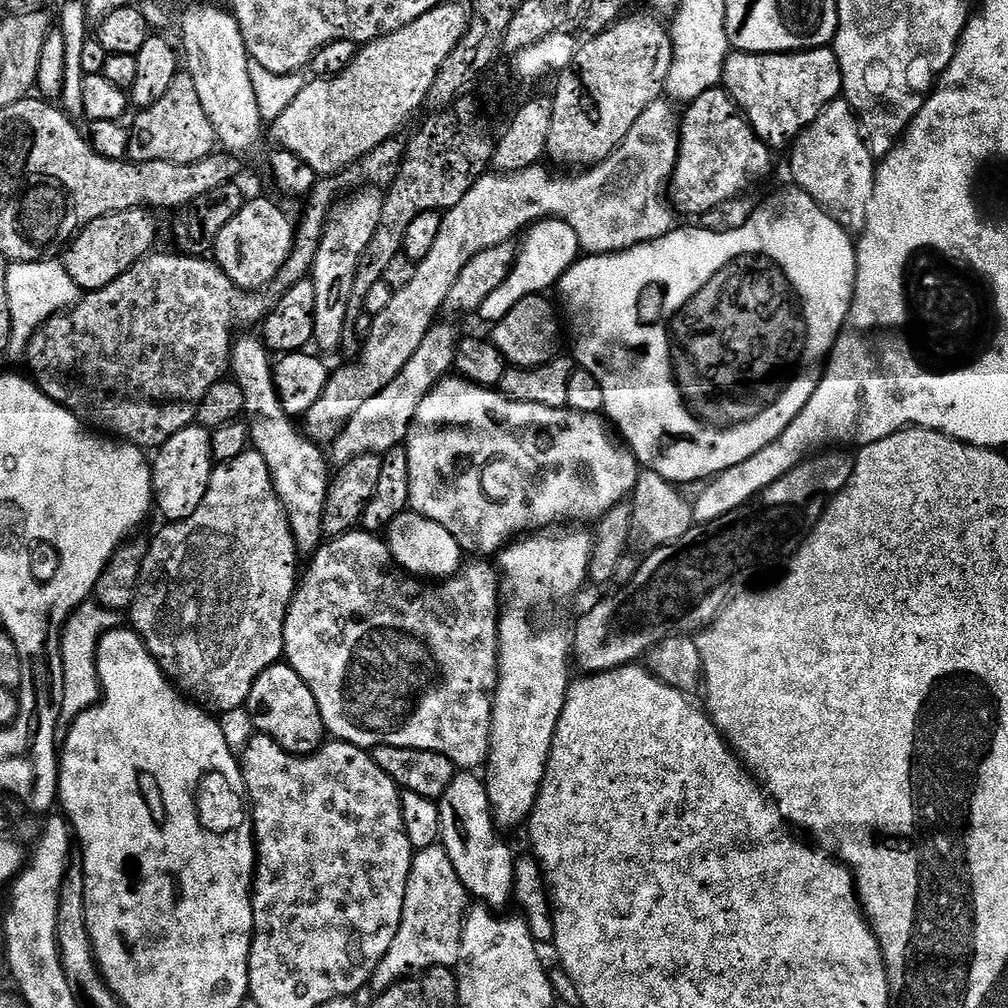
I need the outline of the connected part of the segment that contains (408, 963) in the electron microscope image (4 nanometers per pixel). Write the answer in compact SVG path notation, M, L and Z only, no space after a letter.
M437 842L419 849L412 858L398 934L382 962L375 968L370 981L373 993L380 995L400 980L432 968L455 967L460 961L464 917L469 906L468 892L454 870L444 846Z

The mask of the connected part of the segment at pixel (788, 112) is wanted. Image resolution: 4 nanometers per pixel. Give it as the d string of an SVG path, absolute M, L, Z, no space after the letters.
M831 47L810 48L807 52L737 52L733 51L724 62L723 87L732 95L740 111L747 117L756 137L763 140L769 149L787 149L828 104L841 99L843 76L839 60Z

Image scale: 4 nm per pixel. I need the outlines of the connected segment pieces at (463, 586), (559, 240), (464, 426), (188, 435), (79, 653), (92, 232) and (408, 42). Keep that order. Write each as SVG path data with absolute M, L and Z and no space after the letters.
M353 530L347 532L345 536L331 537L327 542L321 543L316 551L311 555L312 566L308 570L308 574L299 581L296 595L292 598L292 605L288 607L286 614L286 622L284 623L284 654L283 659L291 666L292 669L306 682L306 686L310 686L310 690L314 694L314 698L318 702L318 710L322 714L322 722L325 729L329 733L332 732L337 741L346 744L356 744L359 748L372 750L375 744L388 744L389 749L393 748L417 748L418 750L426 750L427 752L437 752L446 758L450 758L452 763L460 770L476 770L479 769L479 764L484 760L484 749L488 746L488 737L492 729L492 699L496 691L496 683L498 681L498 651L500 648L500 621L498 613L501 611L502 603L500 604L500 596L502 598L502 580L498 575L497 569L492 568L488 564L468 564L465 563L460 571L454 576L449 576L443 582L428 582L425 588L421 588L421 584L417 579L404 578L408 580L400 580L402 577L401 569L398 567L395 560L392 558L392 551L389 550L387 543L379 535L363 530Z
M545 218L531 225L526 235L528 237L525 238L524 245L522 243L519 245L516 263L512 265L512 273L506 278L506 282L502 282L502 286L498 286L498 290L494 290L494 294L490 294L490 298L486 298L486 302L482 302L482 306L478 309L478 316L488 320L487 322L506 318L506 314L510 314L510 310L514 310L514 306L518 306L522 298L547 293L549 291L547 288L551 284L553 287L581 255L578 234L574 234L574 230L565 220Z
M463 378L442 379L426 394L417 414L409 426L406 447L408 450L408 465L410 466L410 498L409 505L415 511L422 513L426 518L446 526L450 534L460 543L461 549L468 552L493 552L499 553L508 547L517 538L523 537L523 530L510 530L512 526L512 512L506 508L506 502L496 502L490 496L486 474L490 466L498 462L506 462L514 458L514 464L520 466L524 472L526 482L526 496L540 496L540 476L544 478L552 466L554 454L554 434L564 434L564 426L590 432L592 444L600 446L604 452L604 444L614 439L611 431L604 431L605 421L595 413L582 413L572 411L564 414L564 407L551 408L542 404L531 404L521 400L513 400L505 396L503 391L482 388L479 384Z
M201 424L188 425L157 449L155 456L152 484L157 509L171 523L188 518L200 506L208 490L214 467L211 431Z
M85 602L73 612L64 625L60 638L62 670L64 671L64 693L62 694L61 721L78 719L87 708L93 708L102 695L99 670L96 668L96 651L100 640L107 632L117 627L117 613L99 602Z
M147 207L112 212L88 223L73 237L62 263L81 291L89 292L109 285L155 249L158 224L151 214Z
M445 2L442 6L422 14L422 18L414 18L410 26L402 26L402 30L394 30L363 45L350 66L346 66L338 75L308 80L298 96L282 110L280 117L271 121L272 136L280 143L277 145L285 151L293 152L297 158L314 169L320 178L351 169L376 147L393 139L397 135L396 131L420 107L425 107L442 64L467 32L469 17L470 8L467 3L464 5Z

